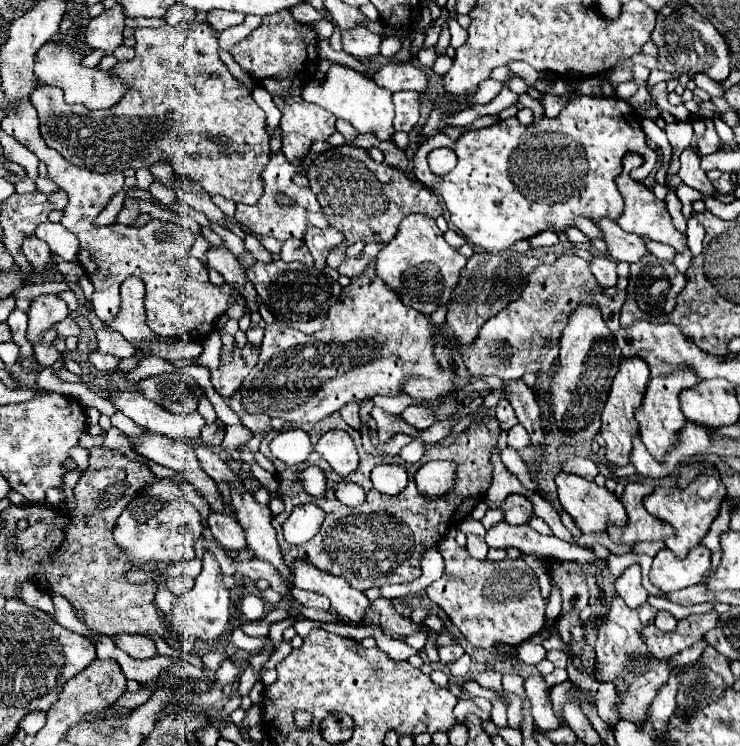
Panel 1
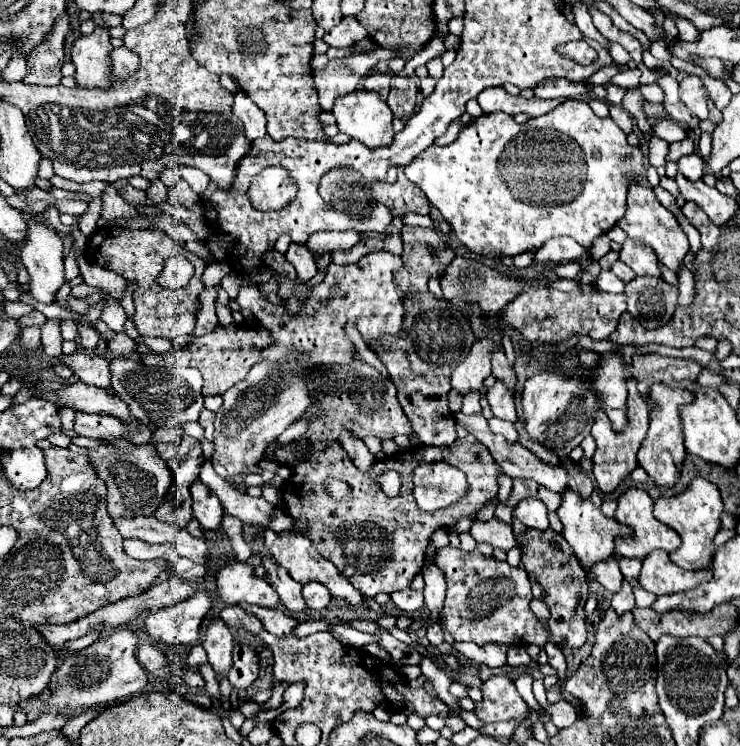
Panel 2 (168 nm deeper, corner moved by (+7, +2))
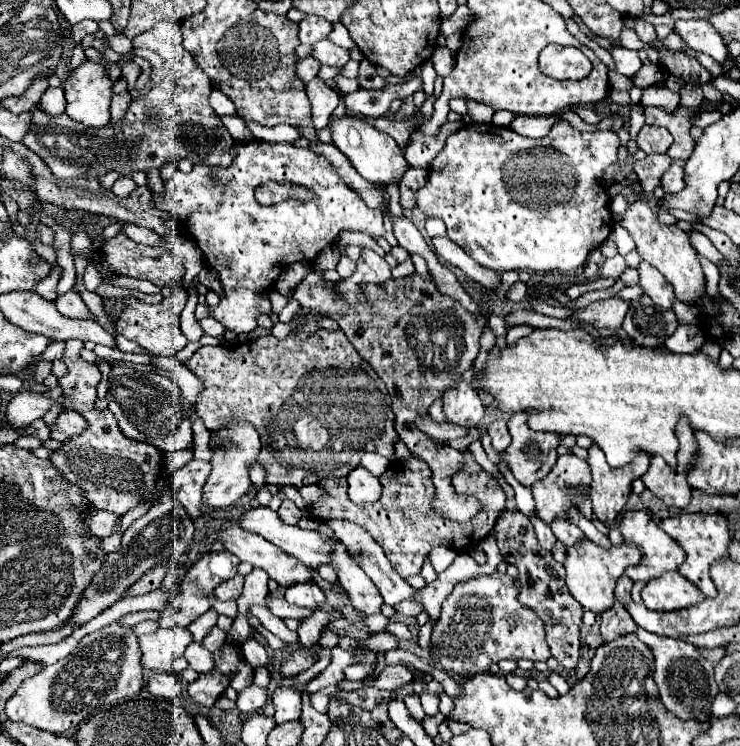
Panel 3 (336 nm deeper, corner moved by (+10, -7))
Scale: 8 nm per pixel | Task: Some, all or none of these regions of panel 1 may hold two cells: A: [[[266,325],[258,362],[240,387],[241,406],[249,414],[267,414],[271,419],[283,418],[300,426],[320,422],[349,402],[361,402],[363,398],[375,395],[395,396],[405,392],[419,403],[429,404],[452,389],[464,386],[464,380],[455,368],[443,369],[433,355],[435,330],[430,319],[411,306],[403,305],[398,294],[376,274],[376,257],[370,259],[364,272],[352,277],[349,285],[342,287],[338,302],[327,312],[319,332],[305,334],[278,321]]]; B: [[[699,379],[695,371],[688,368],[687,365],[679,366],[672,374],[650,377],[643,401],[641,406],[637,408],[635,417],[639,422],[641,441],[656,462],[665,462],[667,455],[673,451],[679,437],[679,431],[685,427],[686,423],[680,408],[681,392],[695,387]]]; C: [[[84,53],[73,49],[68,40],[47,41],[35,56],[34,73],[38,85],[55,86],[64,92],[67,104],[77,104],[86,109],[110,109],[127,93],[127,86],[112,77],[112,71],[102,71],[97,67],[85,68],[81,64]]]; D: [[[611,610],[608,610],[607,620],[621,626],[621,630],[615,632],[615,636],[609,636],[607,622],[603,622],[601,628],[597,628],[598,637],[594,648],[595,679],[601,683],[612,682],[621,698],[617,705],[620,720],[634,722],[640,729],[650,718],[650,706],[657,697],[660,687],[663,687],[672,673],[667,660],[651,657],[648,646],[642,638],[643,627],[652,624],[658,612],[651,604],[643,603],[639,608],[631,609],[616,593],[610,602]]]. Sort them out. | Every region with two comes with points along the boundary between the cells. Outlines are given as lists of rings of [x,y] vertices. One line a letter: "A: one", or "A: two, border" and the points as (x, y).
A: one
B: one
C: one
D: one

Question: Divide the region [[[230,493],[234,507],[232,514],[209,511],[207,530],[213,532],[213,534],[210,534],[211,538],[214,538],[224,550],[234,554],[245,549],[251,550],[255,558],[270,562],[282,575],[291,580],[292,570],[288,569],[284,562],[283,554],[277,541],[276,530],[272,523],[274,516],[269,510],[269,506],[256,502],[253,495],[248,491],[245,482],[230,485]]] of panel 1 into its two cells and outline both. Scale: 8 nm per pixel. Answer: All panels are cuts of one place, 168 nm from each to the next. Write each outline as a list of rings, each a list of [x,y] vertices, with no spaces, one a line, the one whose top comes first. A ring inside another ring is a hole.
[[[245,482],[230,485],[233,515],[237,523],[242,526],[247,539],[247,549],[253,552],[259,560],[270,562],[287,579],[292,579],[292,570],[286,566],[283,554],[273,527],[269,506],[256,502],[248,491]]]
[[[210,510],[207,523],[207,530],[213,532],[210,534],[211,538],[214,538],[224,550],[237,554],[247,549],[243,528],[237,523],[233,513],[224,514]]]

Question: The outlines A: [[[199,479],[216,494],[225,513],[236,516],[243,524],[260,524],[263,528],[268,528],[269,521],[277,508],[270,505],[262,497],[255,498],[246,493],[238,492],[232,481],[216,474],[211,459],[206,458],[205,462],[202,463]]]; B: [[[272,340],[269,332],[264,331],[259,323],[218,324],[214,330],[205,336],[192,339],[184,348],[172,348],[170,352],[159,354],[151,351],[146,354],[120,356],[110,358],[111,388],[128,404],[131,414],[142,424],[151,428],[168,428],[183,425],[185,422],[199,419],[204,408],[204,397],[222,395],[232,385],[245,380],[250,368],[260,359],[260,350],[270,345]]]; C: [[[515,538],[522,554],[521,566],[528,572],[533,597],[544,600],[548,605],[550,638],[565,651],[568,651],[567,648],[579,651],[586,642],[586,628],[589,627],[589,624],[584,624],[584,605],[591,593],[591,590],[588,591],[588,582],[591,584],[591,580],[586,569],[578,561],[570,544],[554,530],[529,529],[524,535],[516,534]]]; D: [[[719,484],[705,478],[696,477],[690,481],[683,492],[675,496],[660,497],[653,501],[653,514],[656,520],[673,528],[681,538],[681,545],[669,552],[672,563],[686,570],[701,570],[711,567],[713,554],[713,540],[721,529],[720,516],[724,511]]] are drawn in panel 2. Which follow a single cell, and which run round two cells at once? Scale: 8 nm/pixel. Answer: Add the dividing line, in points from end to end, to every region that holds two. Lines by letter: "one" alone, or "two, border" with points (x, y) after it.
A: one
B: two, border (139, 355), (139, 360), (146, 365), (163, 364), (195, 368), (202, 379), (203, 397)
C: one
D: one

